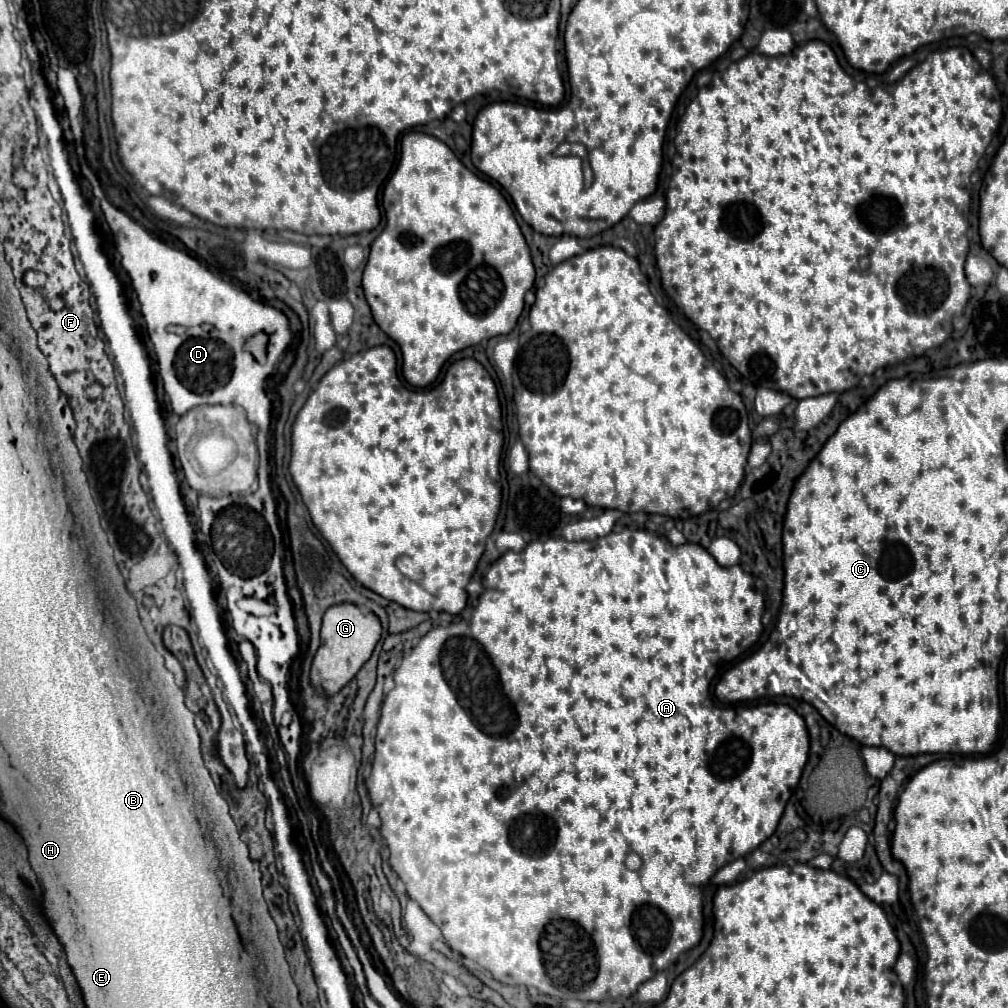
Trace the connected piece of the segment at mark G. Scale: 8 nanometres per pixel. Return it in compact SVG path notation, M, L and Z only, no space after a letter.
M351 602L331 606L323 616L321 646L311 666L311 682L315 686L321 686L325 694L335 694L371 658L379 638L381 638L381 622L373 612L363 612L357 604Z

